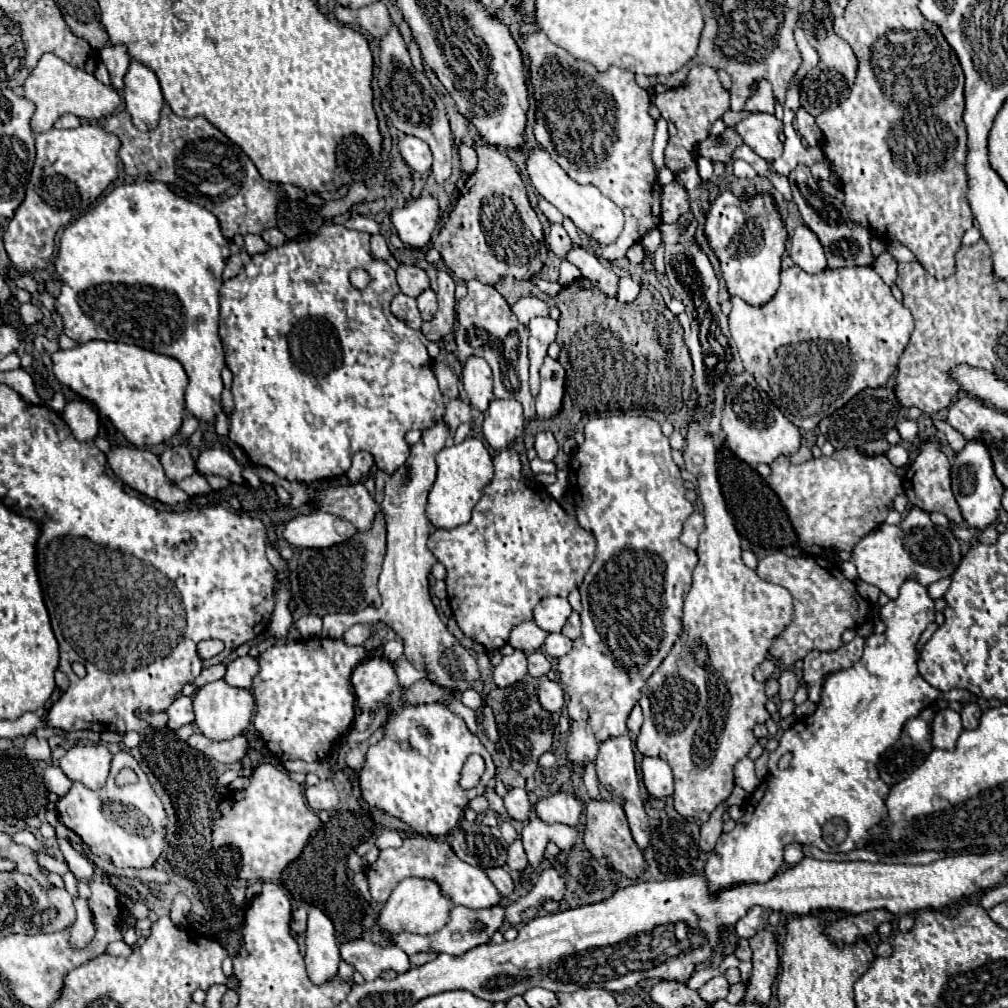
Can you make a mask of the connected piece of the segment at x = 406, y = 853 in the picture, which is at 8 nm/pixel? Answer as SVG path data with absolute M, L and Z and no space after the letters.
M416 834L416 836L406 838L402 848L382 850L378 860L374 864L366 866L364 874L368 878L372 898L376 902L382 902L382 904L390 898L396 884L402 882L404 878L410 878L410 876L430 878L430 880L440 882L442 890L454 900L454 904L466 906L466 908L472 908L472 910L492 908L492 906L498 906L502 902L500 892L496 890L496 886L492 884L492 880L488 878L488 874L480 866L470 866L470 864L462 862L444 840L438 840L438 838L432 838L432 836Z

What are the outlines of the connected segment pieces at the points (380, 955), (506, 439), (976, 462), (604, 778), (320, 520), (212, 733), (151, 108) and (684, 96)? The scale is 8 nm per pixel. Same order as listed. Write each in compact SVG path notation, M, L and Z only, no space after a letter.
M352 940L340 946L340 954L350 962L366 981L379 977L384 970L408 972L410 960L404 950L396 946L380 946L366 940Z
M492 400L486 410L482 432L492 448L508 448L524 432L522 406L516 400Z
M980 440L968 442L964 446L964 450L956 454L954 470L952 470L952 490L956 494L956 502L960 506L960 512L964 514L964 520L972 528L984 530L986 526L996 522L998 510L1000 510L1000 498L1004 494L1004 486L996 478L994 466L992 466L992 458L990 458L986 446Z
M628 736L608 738L600 746L600 752L596 756L596 774L598 774L600 784L608 792L616 794L618 800L622 800L632 836L634 836L636 844L640 846L640 850L644 850L650 842L650 824L648 824L648 814L646 814L646 808L644 808L644 800L640 796L640 788L638 788L638 774L636 774L636 768L634 768L634 752L632 752L632 742L630 742Z
M322 510L292 518L284 528L284 538L298 548L328 548L352 538L352 534L356 528L350 522Z
M224 680L210 682L196 690L194 694L194 714L196 714L196 726L200 732L212 740L230 740L246 730L246 726L252 722L254 714L254 696L250 690L240 690L234 686L228 686Z
M132 62L124 78L126 90L126 112L130 114L134 126L142 132L154 130L158 126L160 110L164 106L162 90L156 74L140 62Z
M692 66L686 88L674 88L674 90L666 90L664 94L656 94L654 102L660 108L662 116L666 120L672 120L678 128L678 134L670 136L664 152L666 166L674 172L676 180L680 180L686 186L686 190L692 190L702 182L696 166L698 160L696 146L704 138L708 138L712 124L730 108L730 94L722 88L716 70L712 70L710 66Z

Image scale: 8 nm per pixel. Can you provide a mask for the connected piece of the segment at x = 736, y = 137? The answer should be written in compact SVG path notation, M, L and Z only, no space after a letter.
M726 128L718 138L714 138L714 140L710 138L710 144L712 144L712 148L710 148L710 158L712 158L714 162L728 162L730 156L732 156L732 152L734 152L738 146L742 146L744 142L742 142L740 134L736 134L734 128Z

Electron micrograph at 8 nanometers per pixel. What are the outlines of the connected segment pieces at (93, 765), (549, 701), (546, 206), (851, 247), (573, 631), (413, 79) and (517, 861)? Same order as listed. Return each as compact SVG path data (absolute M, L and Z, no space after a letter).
M74 746L66 752L66 756L60 760L60 768L64 770L64 774L72 780L72 782L82 782L84 786L98 790L104 786L106 778L108 778L108 770L110 770L110 760L112 754L106 746Z
M542 678L540 686L538 686L538 698L540 698L540 704L544 706L544 710L548 710L548 712L560 712L564 706L562 686L558 682L550 682L546 678Z
M538 200L538 206L540 206L540 210L546 214L546 218L552 222L552 224L562 224L562 220L564 220L564 216L550 204L550 202L546 202L546 200Z
M800 164L796 166L790 176L788 176L790 188L792 188L792 198L800 210L800 216L804 224L820 238L820 244L824 246L824 254L828 260L828 268L844 268L844 266L872 266L872 256L870 256L870 240L872 234L868 228L854 224L848 218L846 208L836 200L836 198L826 198L816 180L810 174L810 168Z
M578 612L570 614L570 618L566 620L566 624L562 628L562 634L568 636L568 638L572 638L572 640L580 636L580 616L578 616Z
M392 24L390 32L382 38L380 42L380 68L378 68L378 88L382 92L380 106L384 114L390 118L392 126L396 126L404 134L412 134L420 140L424 140L432 154L434 154L434 164L432 164L432 174L438 184L448 180L450 168L452 168L452 134L448 126L448 116L442 98L434 92L434 86L426 78L424 72L418 72L412 66L412 60L408 56L406 42L402 40L398 26Z
M520 838L514 844L510 844L510 848L508 848L508 866L510 866L510 870L524 870L528 866L528 858L526 858Z

